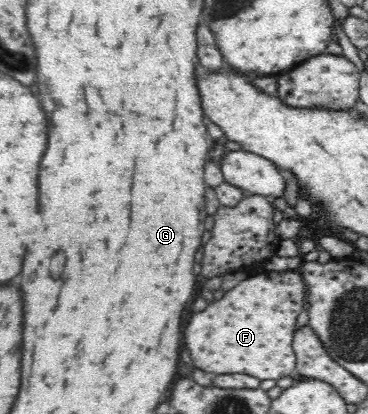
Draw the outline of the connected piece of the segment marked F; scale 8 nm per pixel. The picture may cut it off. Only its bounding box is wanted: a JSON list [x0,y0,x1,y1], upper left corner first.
[185,270,305,380]

